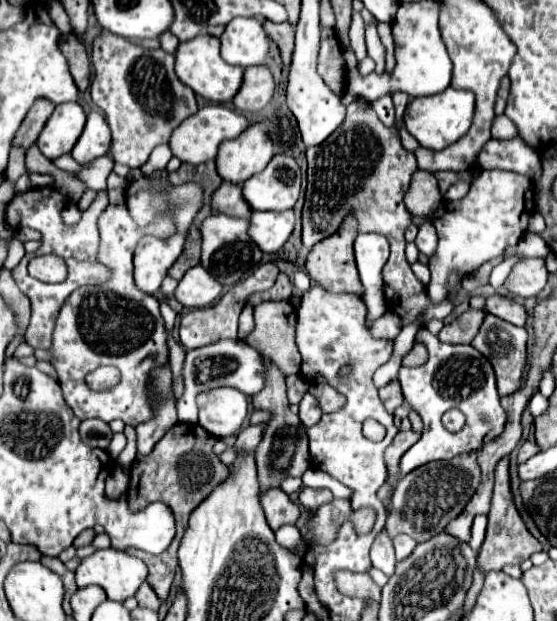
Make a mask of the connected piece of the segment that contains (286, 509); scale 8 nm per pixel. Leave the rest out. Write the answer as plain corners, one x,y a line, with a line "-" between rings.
271,489
265,495
259,497
261,505
265,509
265,517
267,523
273,531
277,531
283,525
295,525
301,511
299,507
287,497
287,493
283,493
281,489

